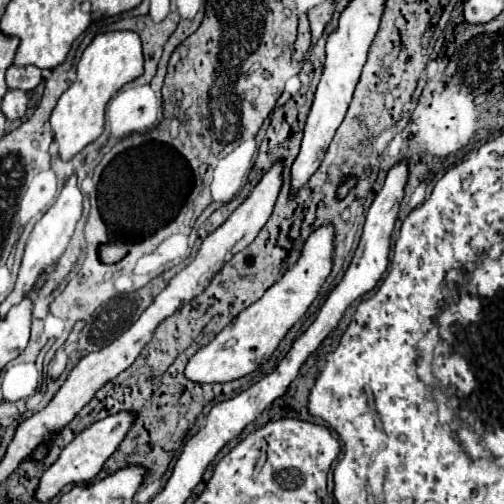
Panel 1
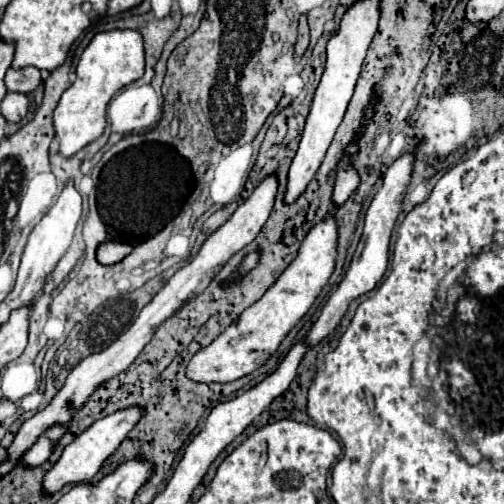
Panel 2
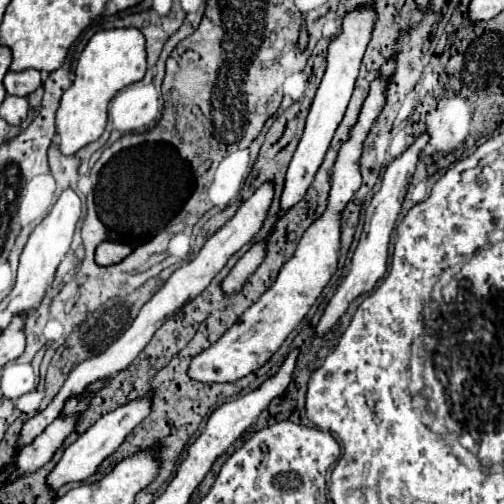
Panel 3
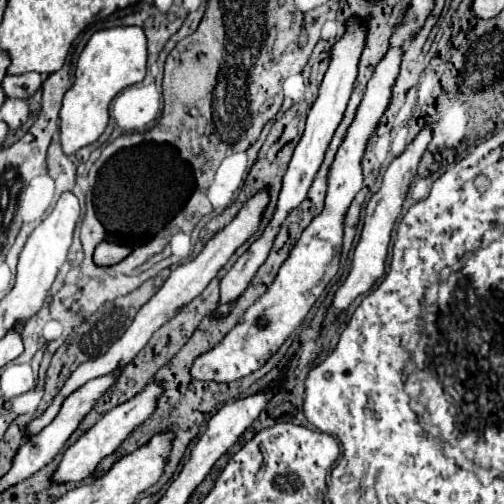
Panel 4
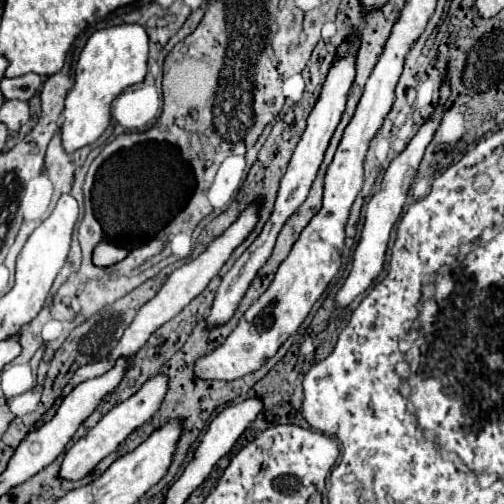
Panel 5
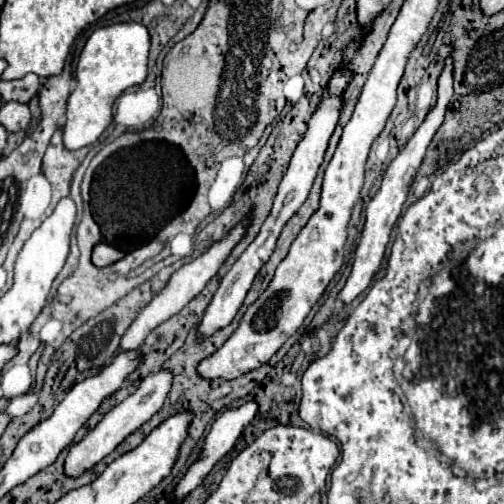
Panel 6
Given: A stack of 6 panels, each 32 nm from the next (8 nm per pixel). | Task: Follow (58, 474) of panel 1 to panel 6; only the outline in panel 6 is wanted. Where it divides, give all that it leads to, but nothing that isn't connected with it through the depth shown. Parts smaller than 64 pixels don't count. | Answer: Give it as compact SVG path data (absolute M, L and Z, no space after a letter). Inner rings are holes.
M160 370L160 372L154 372L150 376L144 378L144 382L140 384L140 388L130 394L124 402L120 402L118 406L114 406L98 424L96 428L92 428L78 444L74 444L66 456L66 462L64 462L64 474L68 478L78 478L82 476L84 472L88 472L94 464L98 464L104 456L108 456L110 452L116 450L116 446L128 436L132 434L134 430L138 430L144 422L148 422L164 404L164 398L170 390L170 384L172 384L172 374L168 370Z

